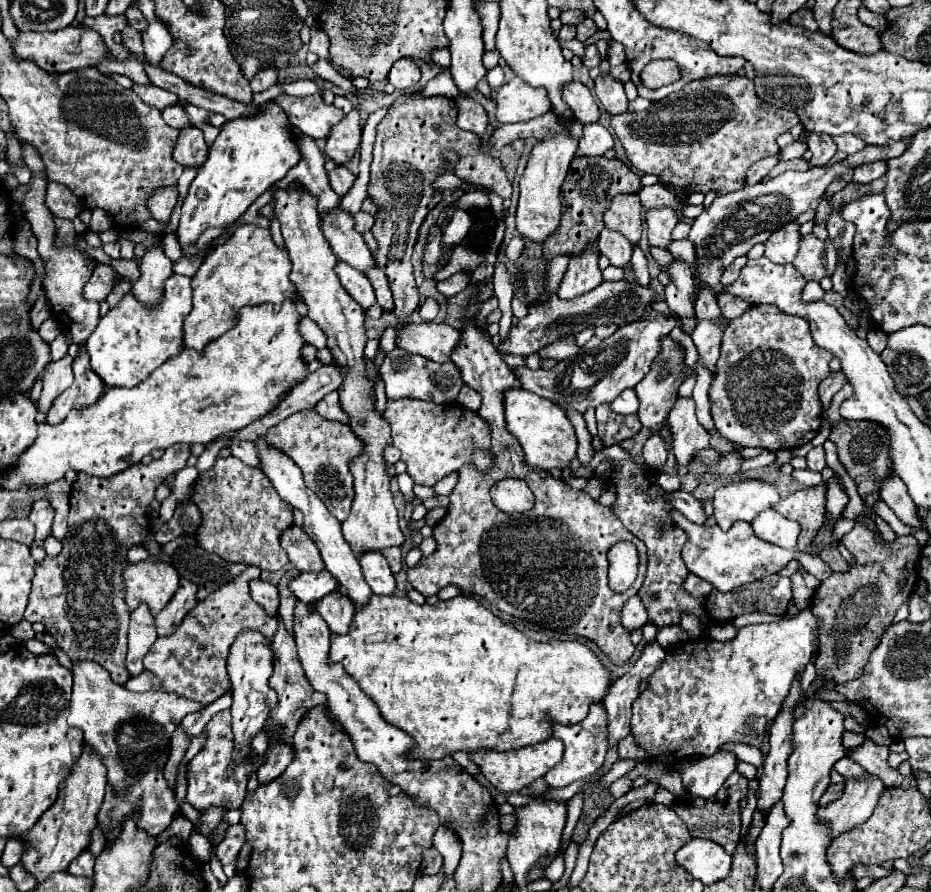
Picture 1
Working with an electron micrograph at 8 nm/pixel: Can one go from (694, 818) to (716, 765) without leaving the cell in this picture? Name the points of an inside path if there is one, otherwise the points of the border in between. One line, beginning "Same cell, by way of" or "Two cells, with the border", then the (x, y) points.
Two cells, with the border (707, 800), (710, 799), (710, 797), (713, 797), (722, 788), (724, 781), (726, 781), (726, 779), (736, 770)

